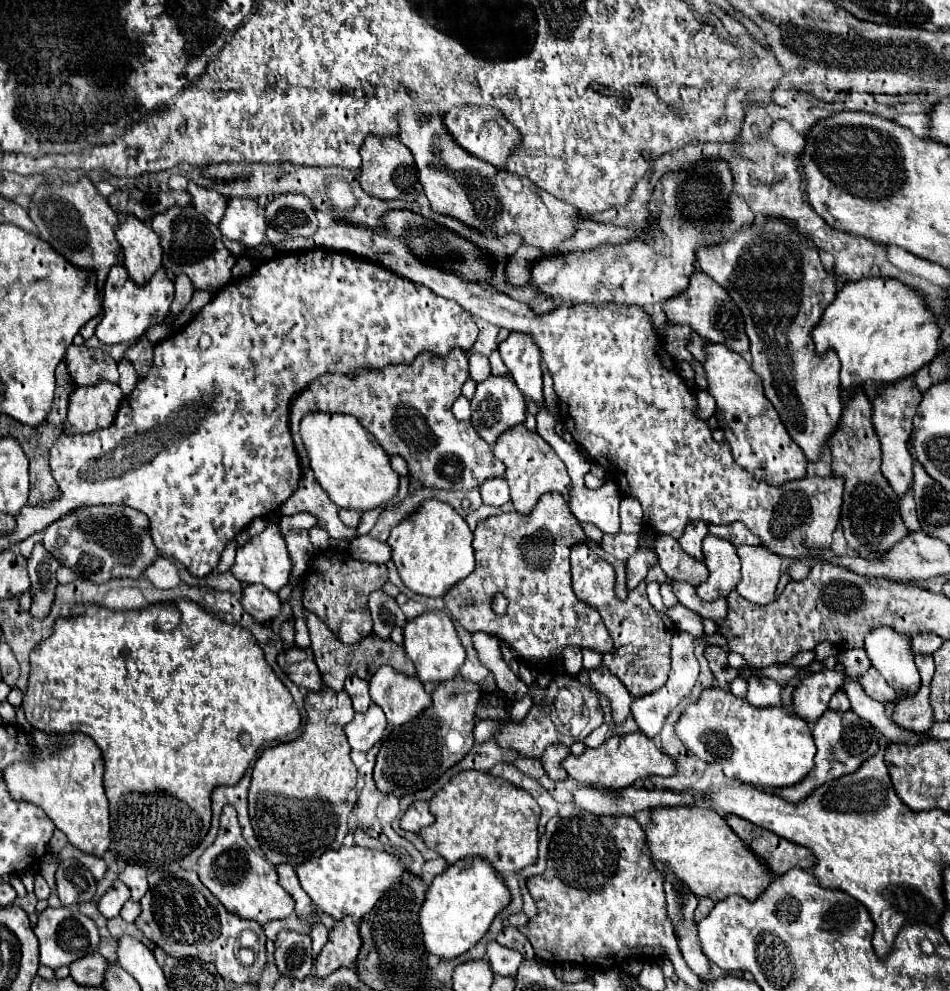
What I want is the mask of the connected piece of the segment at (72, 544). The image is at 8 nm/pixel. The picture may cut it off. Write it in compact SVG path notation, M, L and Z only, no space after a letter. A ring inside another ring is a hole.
M112 505L112 507L84 507L80 511L72 511L72 515L58 519L44 531L44 547L48 551L60 555L62 565L74 569L82 579L90 579L96 583L106 583L108 579L118 577L140 577L142 571L152 565L158 557L158 549L154 549L152 537L148 535L148 517L140 515L140 511L132 511L124 505ZM58 539L64 539L62 545L58 545Z

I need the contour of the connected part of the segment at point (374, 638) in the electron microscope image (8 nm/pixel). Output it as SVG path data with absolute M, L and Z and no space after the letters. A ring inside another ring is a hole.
M304 611L306 615L306 623L308 623L308 631L310 631L310 639L312 639L312 645L310 649L314 651L314 661L320 669L320 675L322 675L322 681L326 683L326 687L332 687L336 691L342 691L344 689L344 681L346 677L350 675L356 675L360 679L370 679L376 671L376 667L380 665L392 665L396 667L398 671L404 671L406 675L414 677L416 671L414 671L414 663L406 657L406 651L404 647L396 645L394 641L390 639L380 639L376 633L370 633L366 639L362 639L360 643L354 643L354 645L344 645L336 639L336 635L332 635L332 631L320 621L316 619L316 615L308 615L308 611Z

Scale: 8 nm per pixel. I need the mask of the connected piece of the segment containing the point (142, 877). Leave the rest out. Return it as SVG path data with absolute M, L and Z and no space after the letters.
M128 865L120 875L118 875L132 891L132 899L140 901L144 893L148 891L148 881L146 881L146 869L140 865Z

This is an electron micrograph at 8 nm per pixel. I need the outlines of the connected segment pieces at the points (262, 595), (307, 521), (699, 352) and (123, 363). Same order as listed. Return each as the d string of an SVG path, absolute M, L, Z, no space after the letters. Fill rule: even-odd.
M246 585L242 587L242 607L246 613L250 613L256 621L266 623L274 619L280 613L280 599L276 593L268 591L260 585Z
M302 511L302 513L296 513L292 517L282 517L280 519L280 527L282 527L282 533L288 533L290 529L310 529L318 523L318 519L308 513L308 511Z
M692 335L690 337L690 341L686 343L686 349L694 355L694 359L698 359L700 363L704 363L704 339L702 337L698 337L698 335Z
M120 359L118 361L118 371L120 371L120 387L124 391L124 395L128 395L134 387L136 387L136 381L138 381L138 373L134 369L134 365L128 361L128 359Z

